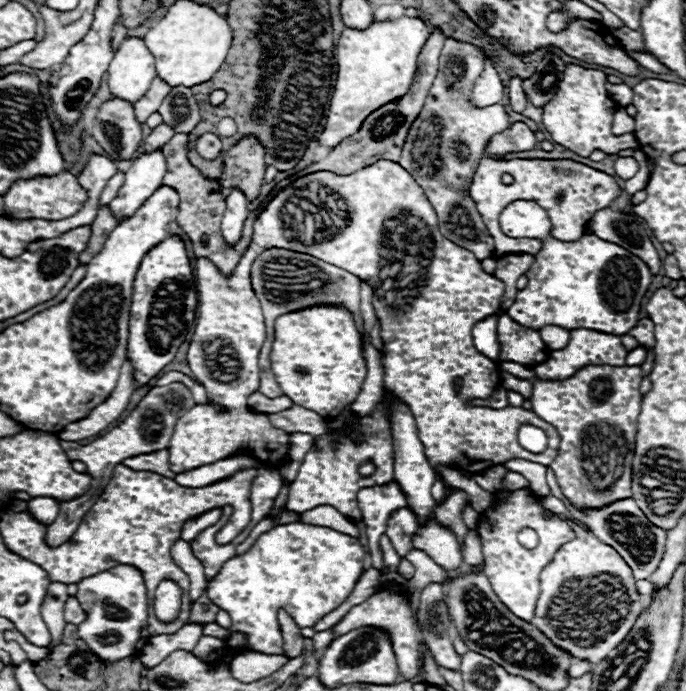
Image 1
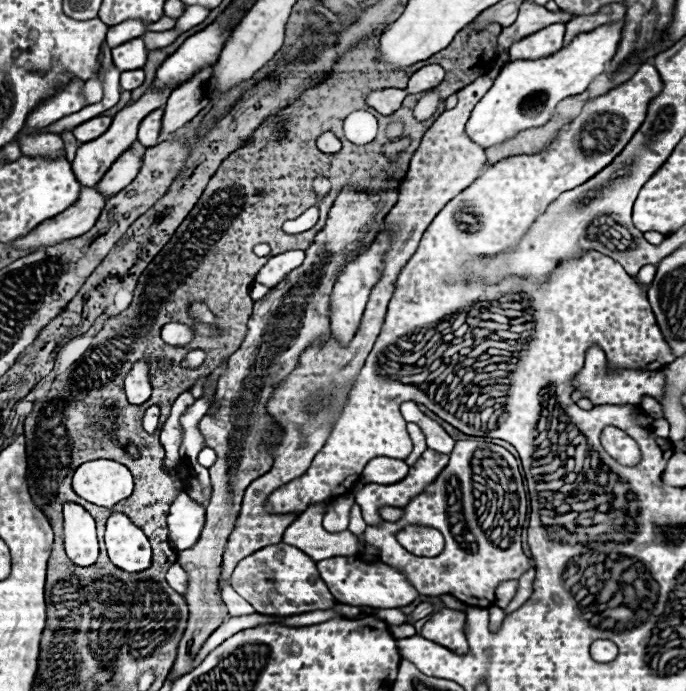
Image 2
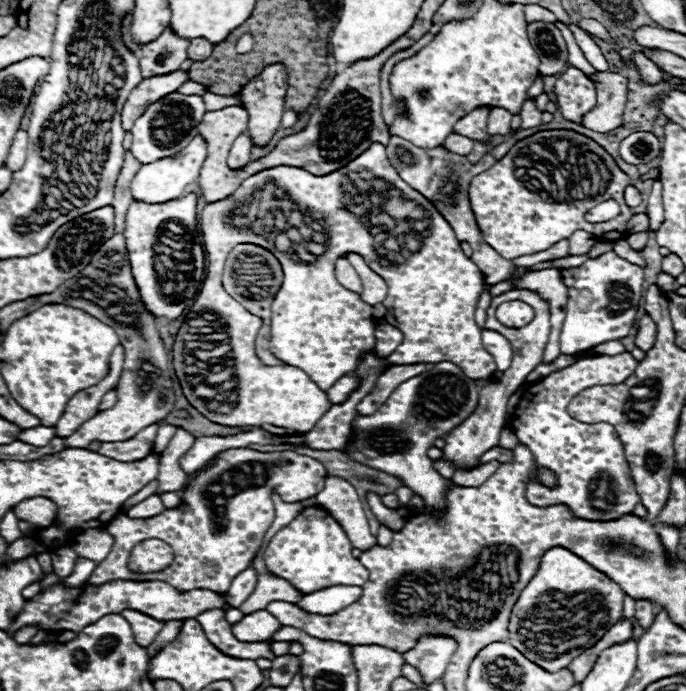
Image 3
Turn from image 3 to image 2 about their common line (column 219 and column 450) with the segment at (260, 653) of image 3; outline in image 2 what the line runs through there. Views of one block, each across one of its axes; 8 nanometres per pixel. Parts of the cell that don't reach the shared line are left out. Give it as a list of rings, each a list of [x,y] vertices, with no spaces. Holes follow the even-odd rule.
[[[440,608],[422,626],[420,634],[424,638],[432,638],[434,642],[440,642],[442,646],[448,646],[450,650],[464,654],[468,652],[468,642],[464,636],[464,622],[466,622],[464,612]]]

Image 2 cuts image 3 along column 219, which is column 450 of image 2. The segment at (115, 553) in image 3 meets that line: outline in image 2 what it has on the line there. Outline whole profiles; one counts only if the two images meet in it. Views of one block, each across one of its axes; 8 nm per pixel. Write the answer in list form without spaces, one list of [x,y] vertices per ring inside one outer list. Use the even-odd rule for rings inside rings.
[[[476,438],[474,440],[458,440],[450,454],[448,466],[444,468],[444,474],[440,474],[440,478],[436,478],[436,482],[432,482],[432,486],[428,486],[428,494],[420,494],[420,498],[416,498],[416,502],[412,502],[412,506],[408,506],[408,510],[404,510],[402,520],[384,522],[384,526],[368,526],[362,534],[362,538],[366,540],[366,544],[374,546],[380,552],[380,560],[384,564],[400,570],[406,576],[406,580],[416,588],[418,594],[422,594],[422,596],[452,594],[458,600],[466,602],[468,606],[488,608],[494,602],[494,590],[496,590],[498,582],[520,578],[524,572],[528,572],[534,566],[534,562],[522,552],[522,542],[518,538],[510,548],[502,550],[490,542],[490,538],[478,524],[478,516],[476,516],[476,508],[474,508],[476,498],[472,494],[472,490],[474,490],[474,486],[472,486],[474,484],[472,456],[480,448],[490,448],[492,452],[500,454],[506,460],[506,464],[512,468],[512,478],[520,478],[518,460],[506,448],[484,442],[484,440],[476,440]],[[412,524],[430,526],[430,528],[440,530],[446,540],[444,550],[434,558],[414,556],[408,550],[404,550],[398,544],[396,534]]]

